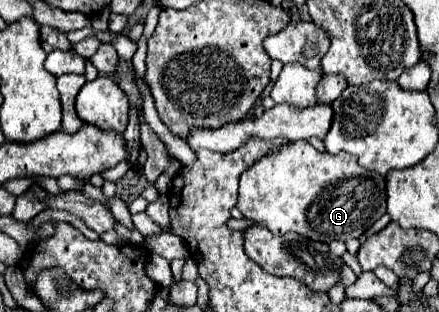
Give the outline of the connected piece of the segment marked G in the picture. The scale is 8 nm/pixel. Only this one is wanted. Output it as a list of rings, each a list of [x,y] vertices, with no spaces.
[[[295,140],[271,150],[261,160],[255,160],[243,174],[239,186],[239,210],[245,218],[263,224],[275,236],[285,232],[297,232],[311,240],[331,242],[359,238],[367,228],[373,226],[385,212],[385,178],[361,168],[349,152],[339,152],[331,156],[329,152],[317,152],[307,140]]]

